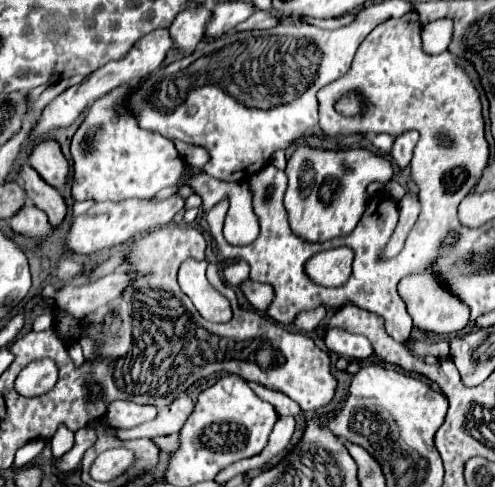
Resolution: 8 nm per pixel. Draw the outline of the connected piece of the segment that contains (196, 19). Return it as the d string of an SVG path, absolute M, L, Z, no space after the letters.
M188 6L176 16L176 22L172 22L170 26L174 48L166 54L160 68L172 64L178 58L192 54L198 48L198 44L202 42L202 32L206 28L208 18L210 18L210 12L204 6Z

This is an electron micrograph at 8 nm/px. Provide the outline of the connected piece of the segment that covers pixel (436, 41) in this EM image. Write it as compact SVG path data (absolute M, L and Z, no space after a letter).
M440 19L423 25L421 38L423 50L432 55L442 54L452 38L453 22Z

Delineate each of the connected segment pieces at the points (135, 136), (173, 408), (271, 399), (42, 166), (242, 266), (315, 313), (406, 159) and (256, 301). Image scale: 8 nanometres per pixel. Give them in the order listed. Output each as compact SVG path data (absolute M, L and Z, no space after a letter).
M152 72L134 84L120 86L108 92L106 96L98 98L90 106L76 134L72 136L70 142L70 154L74 160L72 198L76 202L80 200L122 202L128 198L148 200L162 188L176 186L186 176L186 162L180 158L172 142L162 134L140 128L138 118L126 106L128 94L136 92L138 84L146 82L146 78L150 76Z
M184 394L184 396L176 398L176 402L172 402L170 406L162 408L154 420L144 422L136 428L130 428L130 430L110 428L110 434L118 440L132 440L132 438L142 438L142 436L146 436L146 438L170 436L170 434L176 434L180 430L180 426L186 422L192 408L194 408L192 400Z
M248 382L248 385L262 398L262 400L272 404L280 417L296 416L296 414L300 412L300 406L286 394L268 389L254 382Z
M48 138L36 144L30 152L30 166L54 188L62 188L66 184L68 174L68 162L64 154L60 152L60 146L56 140Z
M232 260L222 268L222 278L230 288L236 288L242 280L248 278L248 264L244 260Z
M316 308L312 312L300 312L294 320L294 328L296 330L302 330L302 332L308 332L312 326L316 326L322 318L326 316L326 308Z
M408 130L408 132L400 134L400 136L394 136L394 146L392 146L390 154L392 154L392 158L396 160L396 164L400 168L406 168L410 164L412 150L414 150L416 142L418 142L416 130Z
M246 280L238 286L242 290L242 294L246 296L246 300L260 312L266 312L266 308L272 302L272 286L264 284L264 282L254 282L254 280Z

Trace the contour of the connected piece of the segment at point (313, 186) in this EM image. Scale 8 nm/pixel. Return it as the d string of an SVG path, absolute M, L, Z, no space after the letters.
M298 146L288 158L286 166L288 190L284 206L292 220L294 234L312 242L332 240L350 234L366 206L366 186L372 182L390 182L392 164L364 148L322 150L312 146Z

